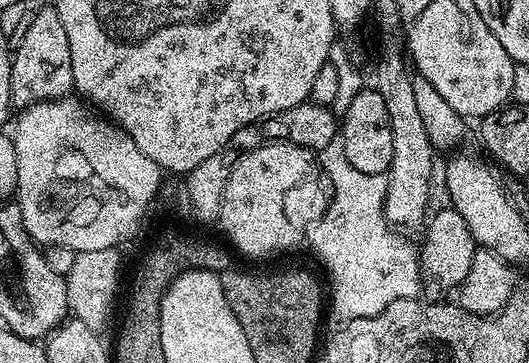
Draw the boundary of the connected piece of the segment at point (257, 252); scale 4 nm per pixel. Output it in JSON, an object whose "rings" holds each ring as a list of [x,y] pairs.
{"rings":[[[267,141],[262,144],[264,147],[255,147],[236,158],[233,169],[225,181],[225,193],[221,197],[221,213],[219,214],[218,226],[223,226],[225,234],[231,238],[231,243],[243,255],[251,259],[265,259],[279,253],[291,250],[296,243],[299,243],[300,235],[288,226],[284,214],[283,194],[287,190],[291,180],[302,169],[307,168],[313,162],[312,152],[305,147],[298,147],[286,141]]]}

